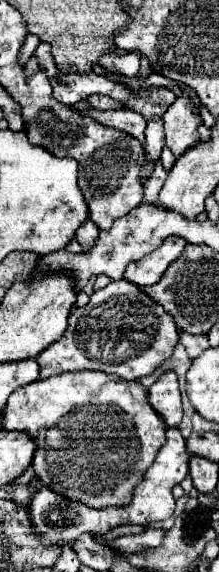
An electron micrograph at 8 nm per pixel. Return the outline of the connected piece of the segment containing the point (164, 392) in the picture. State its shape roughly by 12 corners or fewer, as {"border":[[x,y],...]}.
{"border":[[164,371],[148,389],[150,405],[178,427],[182,401],[176,373]]}

